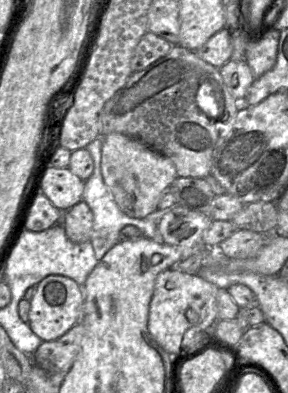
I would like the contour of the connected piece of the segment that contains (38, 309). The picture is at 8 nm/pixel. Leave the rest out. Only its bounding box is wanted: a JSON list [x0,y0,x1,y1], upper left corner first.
[29,275,84,342]

